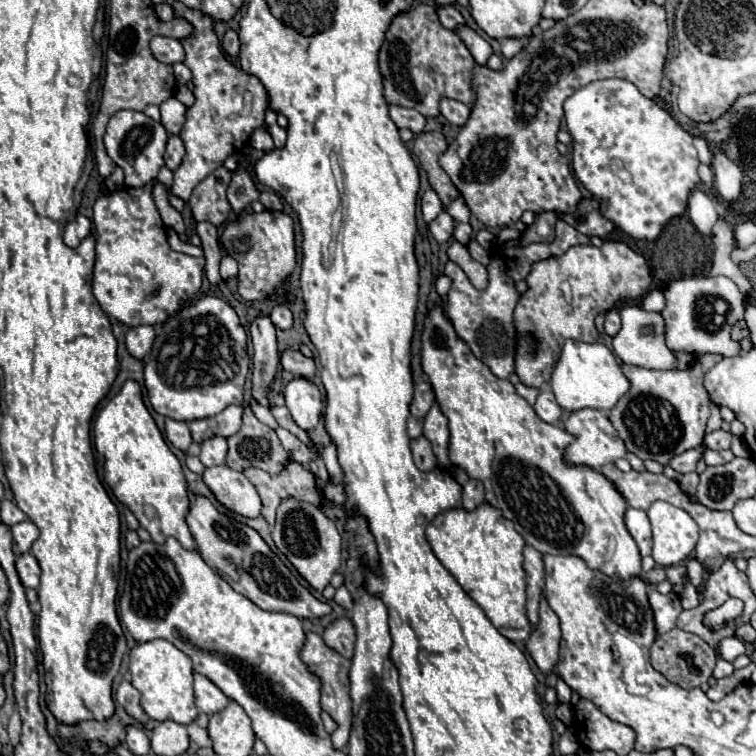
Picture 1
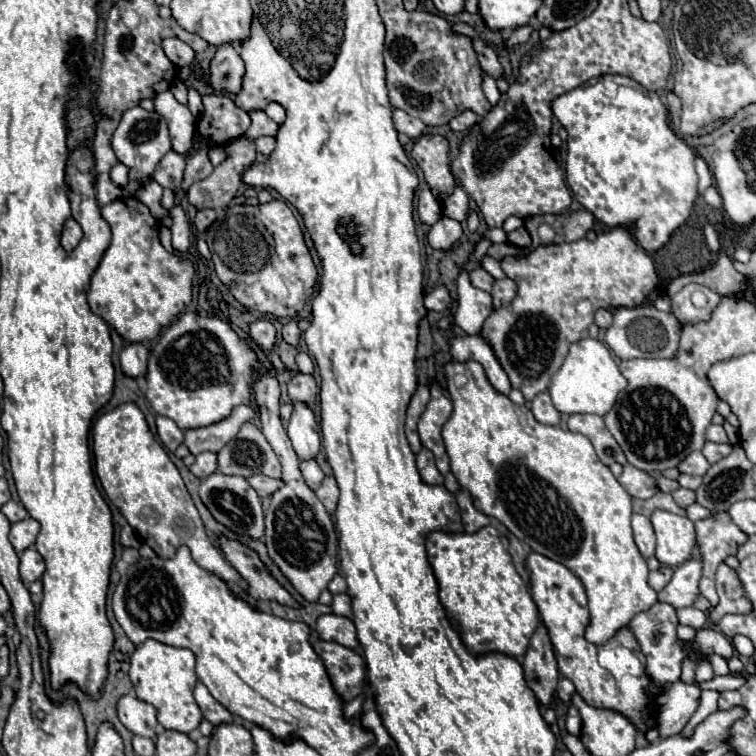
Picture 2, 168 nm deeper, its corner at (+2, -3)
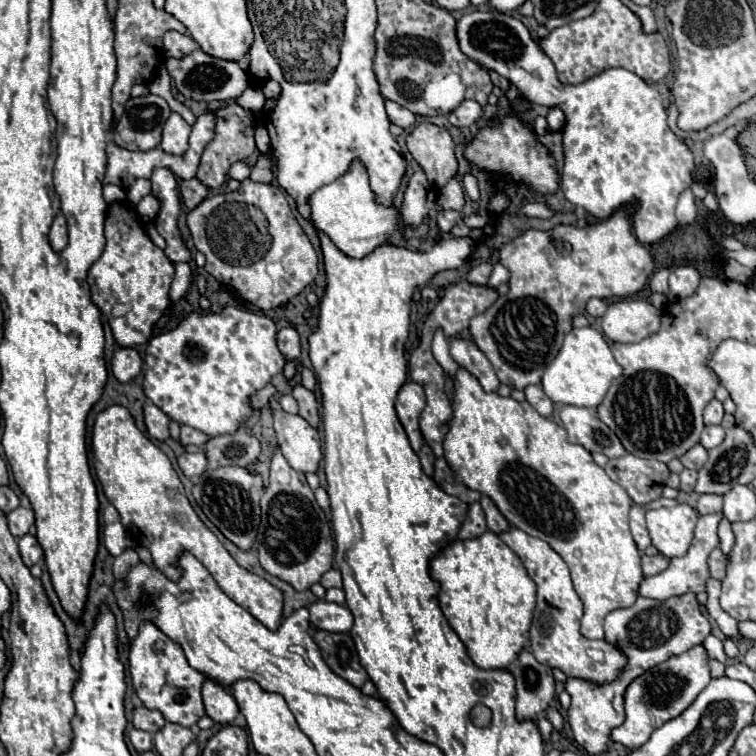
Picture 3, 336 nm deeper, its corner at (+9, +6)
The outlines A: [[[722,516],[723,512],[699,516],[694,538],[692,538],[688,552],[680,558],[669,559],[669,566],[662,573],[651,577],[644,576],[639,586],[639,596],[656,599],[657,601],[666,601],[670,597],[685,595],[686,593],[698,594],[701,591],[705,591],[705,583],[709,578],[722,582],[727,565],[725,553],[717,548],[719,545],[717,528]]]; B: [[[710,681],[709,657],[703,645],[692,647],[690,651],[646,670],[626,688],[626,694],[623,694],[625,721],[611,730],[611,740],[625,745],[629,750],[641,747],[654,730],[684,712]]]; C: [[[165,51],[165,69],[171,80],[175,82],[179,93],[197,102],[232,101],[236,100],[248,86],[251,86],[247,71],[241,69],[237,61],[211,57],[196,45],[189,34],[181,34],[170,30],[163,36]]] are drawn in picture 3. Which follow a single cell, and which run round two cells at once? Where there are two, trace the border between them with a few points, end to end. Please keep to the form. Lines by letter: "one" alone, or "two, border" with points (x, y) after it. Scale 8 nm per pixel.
A: two, border (716, 548), (709, 554), (706, 561), (710, 577)
B: one
C: two, border (197, 48), (180, 58), (174, 56), (166, 57)

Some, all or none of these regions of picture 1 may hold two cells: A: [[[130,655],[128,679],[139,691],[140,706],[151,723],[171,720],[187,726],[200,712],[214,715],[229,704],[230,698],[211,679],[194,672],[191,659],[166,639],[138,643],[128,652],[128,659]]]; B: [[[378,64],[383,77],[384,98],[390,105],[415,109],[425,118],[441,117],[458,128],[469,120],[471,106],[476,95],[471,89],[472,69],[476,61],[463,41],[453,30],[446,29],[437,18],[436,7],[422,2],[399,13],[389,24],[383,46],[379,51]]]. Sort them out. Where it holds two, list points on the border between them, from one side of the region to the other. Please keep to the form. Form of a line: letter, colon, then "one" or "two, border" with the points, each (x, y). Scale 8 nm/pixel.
A: two, border (194, 672), (193, 700), (199, 712)
B: two, border (469, 108), (460, 100), (443, 97), (439, 101), (440, 116)

